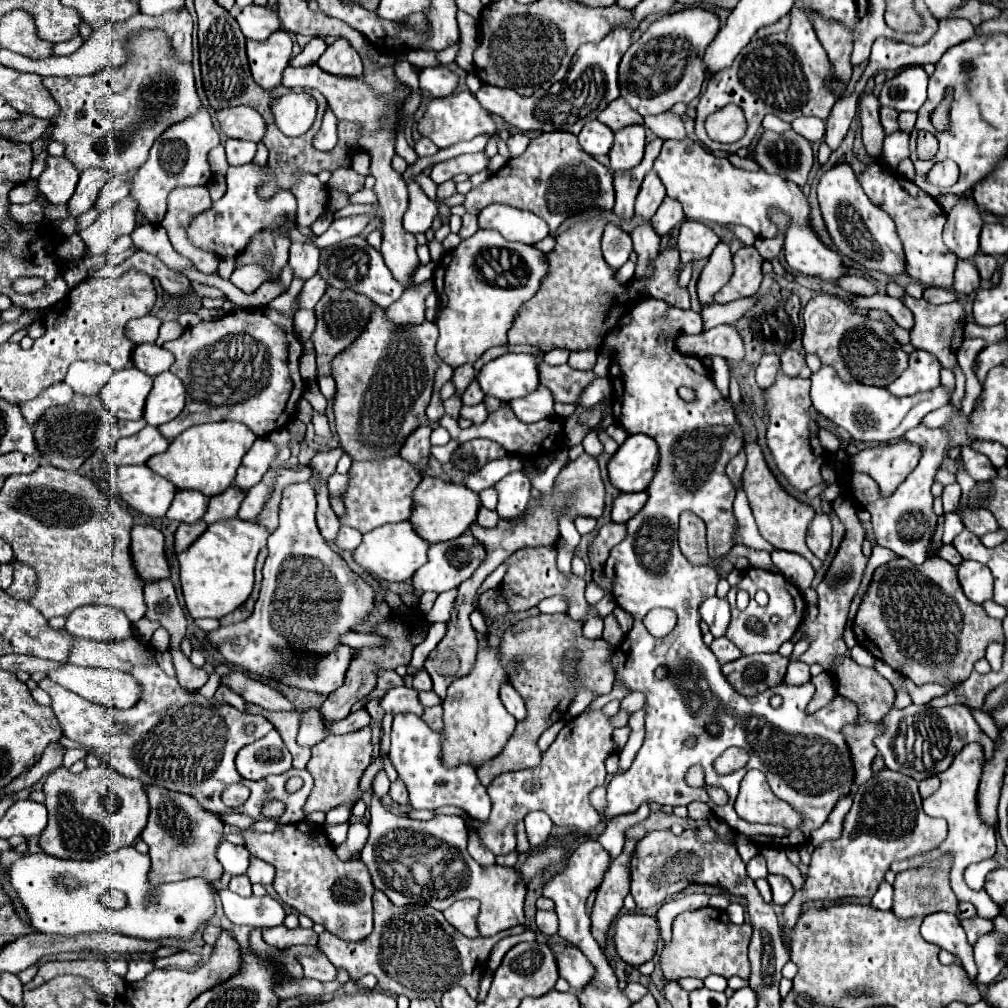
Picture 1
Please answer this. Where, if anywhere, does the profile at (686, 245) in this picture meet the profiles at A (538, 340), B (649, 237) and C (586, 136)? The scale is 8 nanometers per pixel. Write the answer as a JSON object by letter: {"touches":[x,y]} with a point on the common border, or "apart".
{"A":{"touches":[677,239]},"B":"apart","C":"apart"}

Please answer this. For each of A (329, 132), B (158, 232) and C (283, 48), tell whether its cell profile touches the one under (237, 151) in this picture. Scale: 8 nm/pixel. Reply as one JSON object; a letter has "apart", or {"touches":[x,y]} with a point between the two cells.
{"A":"apart","B":"apart","C":"apart"}

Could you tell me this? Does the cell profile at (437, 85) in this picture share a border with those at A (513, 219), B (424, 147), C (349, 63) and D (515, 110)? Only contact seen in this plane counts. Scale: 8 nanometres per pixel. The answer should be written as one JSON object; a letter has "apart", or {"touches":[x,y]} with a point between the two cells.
{"A":"apart","B":"apart","C":"apart","D":"apart"}

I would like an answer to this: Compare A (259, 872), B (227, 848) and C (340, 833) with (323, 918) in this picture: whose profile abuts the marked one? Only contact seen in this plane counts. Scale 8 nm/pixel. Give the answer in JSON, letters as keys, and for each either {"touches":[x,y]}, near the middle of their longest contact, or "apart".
{"A":{"touches":[268,863]},"B":{"touches":[247,849]},"C":{"touches":[329,840]}}

